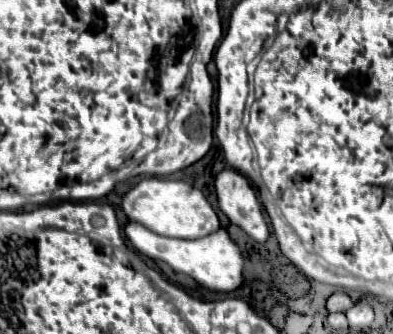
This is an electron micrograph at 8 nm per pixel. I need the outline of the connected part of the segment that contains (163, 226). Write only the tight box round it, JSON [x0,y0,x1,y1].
[123,177,219,239]

